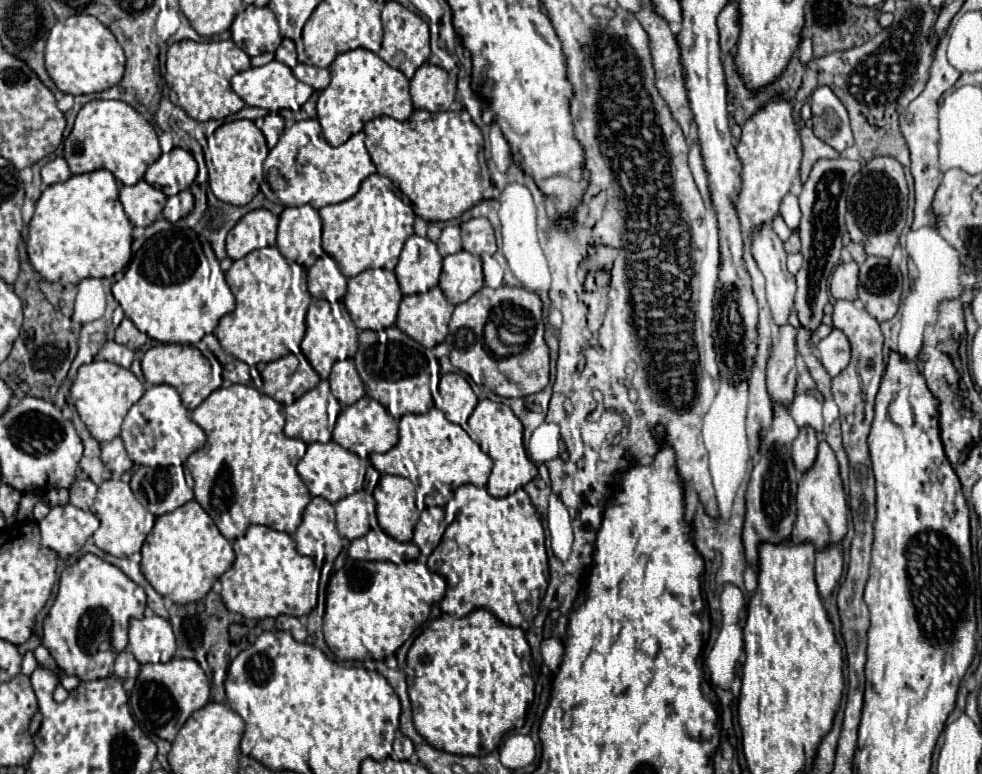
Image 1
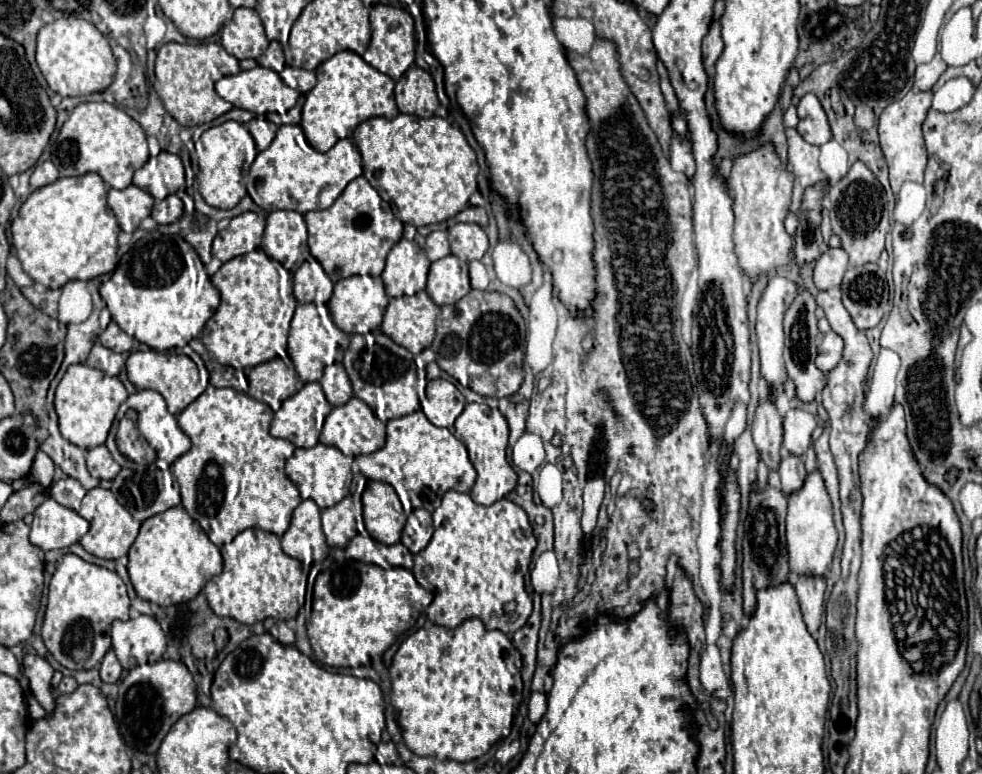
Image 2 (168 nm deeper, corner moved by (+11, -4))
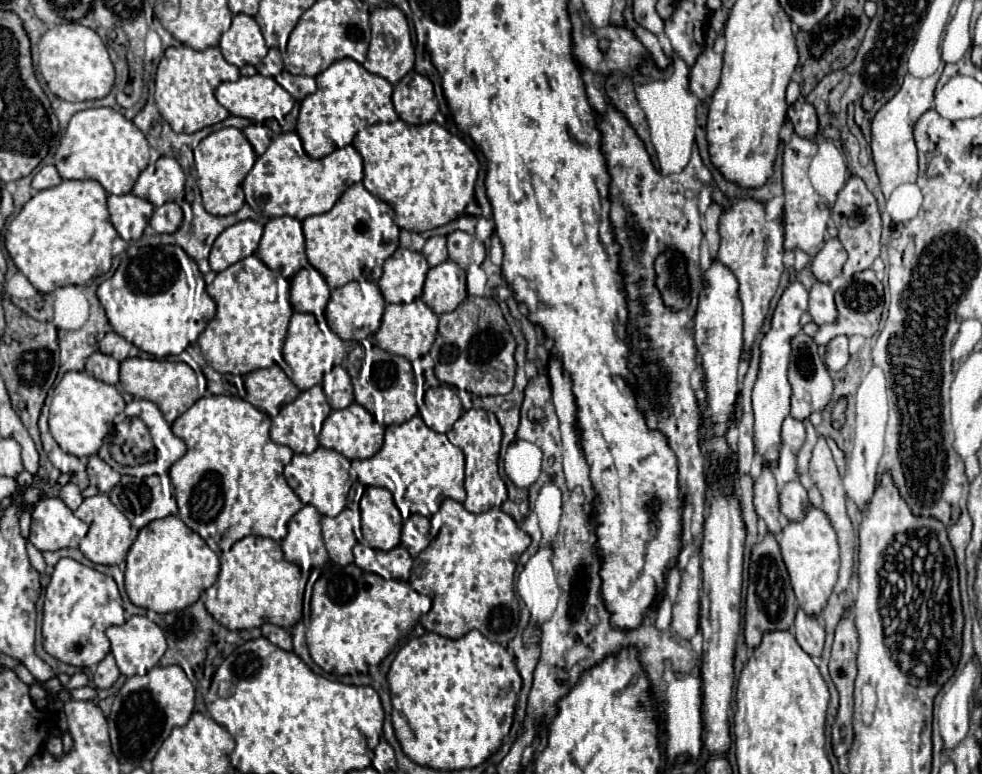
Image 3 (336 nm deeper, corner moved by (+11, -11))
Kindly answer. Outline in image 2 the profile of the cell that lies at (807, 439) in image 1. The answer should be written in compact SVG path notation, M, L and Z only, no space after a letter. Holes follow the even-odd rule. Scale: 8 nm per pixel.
M787 455L779 465L779 477L781 477L781 493L791 495L799 491L807 479L803 459L797 455Z

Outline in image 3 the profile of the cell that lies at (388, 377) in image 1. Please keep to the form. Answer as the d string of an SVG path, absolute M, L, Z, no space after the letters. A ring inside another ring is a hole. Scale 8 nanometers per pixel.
M373 342L357 344L345 362L345 368L351 376L353 388L355 388L355 402L363 404L373 418L377 418L383 426L391 424L403 424L409 418L417 414L417 404L415 404L415 376L411 362L405 360L403 356L389 354L381 350Z

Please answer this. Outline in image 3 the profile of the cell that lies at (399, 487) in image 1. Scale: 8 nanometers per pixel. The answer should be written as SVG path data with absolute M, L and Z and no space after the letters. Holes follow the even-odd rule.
M367 488L361 498L361 530L365 540L377 550L399 546L403 518L387 488Z

